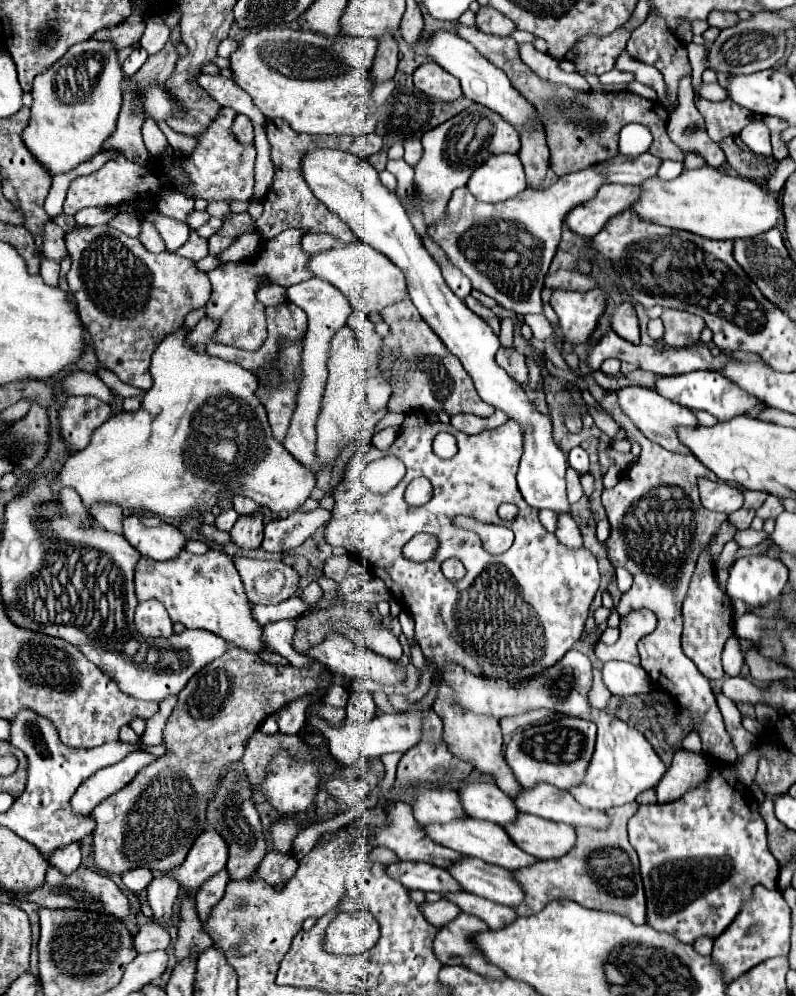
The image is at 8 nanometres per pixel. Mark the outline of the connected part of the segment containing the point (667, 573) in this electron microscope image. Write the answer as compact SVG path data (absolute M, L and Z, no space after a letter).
M606 392L600 406L620 424L620 428L628 430L628 438L638 442L642 448L640 460L624 472L624 478L614 488L602 492L602 506L612 528L610 538L606 540L608 560L616 568L626 568L634 578L632 588L622 594L614 610L624 616L636 608L648 608L658 616L658 628L644 636L638 646L642 668L654 682L666 680L670 684L660 688L666 688L678 706L690 712L692 732L700 734L702 752L718 762L736 762L738 754L726 732L710 682L680 646L682 602L688 592L696 560L726 520L724 516L714 516L714 512L702 508L698 496L698 478L716 480L716 476L696 456L680 456L664 450L656 442L650 442L632 424L632 420L620 412L614 392Z

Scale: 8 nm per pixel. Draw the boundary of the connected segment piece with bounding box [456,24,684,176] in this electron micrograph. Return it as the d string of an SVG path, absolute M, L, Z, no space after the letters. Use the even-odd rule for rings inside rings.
M456 24L458 36L470 42L478 52L484 54L492 64L502 68L512 86L518 88L518 92L536 106L536 110L544 116L544 130L546 130L546 140L550 148L550 168L554 170L556 176L566 176L570 172L584 170L588 166L594 166L602 160L608 160L616 156L618 148L618 132L622 126L630 122L638 122L650 128L654 142L650 146L650 152L662 160L684 160L684 152L672 144L672 140L666 134L666 122L668 122L668 112L652 100L640 98L630 92L572 92L570 88L564 86L552 86L546 80L538 78L522 60L518 54L518 44L512 38L502 38L502 36L488 36L476 28L464 28L462 24Z

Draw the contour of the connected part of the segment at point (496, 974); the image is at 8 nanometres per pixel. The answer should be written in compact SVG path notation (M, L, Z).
M462 912L454 922L442 926L434 940L434 952L442 964L462 964L484 978L506 978L504 972L500 972L494 964L488 964L476 944L468 940L468 936L476 936L476 932L484 930L488 930L488 924Z

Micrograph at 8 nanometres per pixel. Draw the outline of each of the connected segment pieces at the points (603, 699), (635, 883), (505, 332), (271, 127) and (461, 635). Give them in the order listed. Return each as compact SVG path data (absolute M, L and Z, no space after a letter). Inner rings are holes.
M594 670L594 684L590 690L590 706L594 704L594 708L606 708L610 700L610 690L604 686L600 670Z
M630 802L624 806L616 806L606 810L612 824L608 830L594 830L576 826L576 846L562 856L560 860L540 860L530 868L516 870L514 876L520 880L526 898L514 908L518 916L532 916L540 912L554 898L568 898L586 908L616 912L628 916L634 924L646 924L646 896L640 878L638 854L628 842L626 824L636 814L638 802Z
M506 318L506 320L502 320L502 330L500 330L500 346L502 348L514 348L514 344L512 344L512 322Z
M274 118L268 120L266 124L268 130L268 140L272 146L272 162L276 168L274 174L274 184L268 190L264 198L264 214L254 222L254 230L260 232L264 238L272 238L278 232L286 228L302 228L308 232L328 232L336 236L342 244L350 244L356 240L356 234L344 224L334 212L330 212L308 188L304 176L302 176L302 150L318 150L318 148L332 148L332 150L341 150L351 152L361 159L367 159L372 154L380 151L382 148L382 138L378 134L364 134L364 136L312 136L312 134L300 134L290 128L286 120Z
M508 420L500 428L486 430L480 434L464 434L452 424L442 422L426 422L424 426L404 428L402 434L396 436L394 444L388 450L376 448L372 442L366 446L360 446L360 450L354 454L354 458L346 466L346 474L342 482L334 490L334 510L332 520L326 524L324 538L330 546L344 546L350 554L358 554L364 558L370 566L376 578L384 580L386 588L392 592L394 598L400 600L400 604L410 612L410 616L416 622L414 638L418 646L422 648L424 656L434 660L436 670L442 672L442 668L448 662L456 662L464 668L468 668L474 674L490 674L490 676L504 676L510 680L514 678L514 664L528 666L528 664L540 664L540 668L548 668L554 662L558 662L584 634L586 618L590 604L594 600L594 594L600 584L600 572L596 566L596 558L588 550L570 550L558 542L558 538L544 530L544 526L538 520L538 510L528 508L524 500L520 500L520 490L516 488L516 468L522 456L522 428ZM438 432L450 432L458 440L458 454L452 460L442 460L432 452L430 446L430 434ZM388 454L398 456L406 464L406 476L404 480L388 494L374 494L370 492L364 482L360 480L362 470L368 462L384 458ZM426 476L434 488L432 500L420 508L412 508L404 502L404 490L406 486L418 478ZM502 502L512 502L518 506L518 514L514 520L502 520L498 516L498 506ZM458 514L472 516L486 524L502 524L508 526L514 532L514 544L508 552L500 556L492 556L482 548L480 536L470 530L462 530L450 524L450 520ZM426 532L436 536L438 550L436 554L426 562L412 562L404 558L402 554L402 542L408 542L412 536ZM458 556L466 566L466 576L462 580L448 580L440 564L450 558Z

